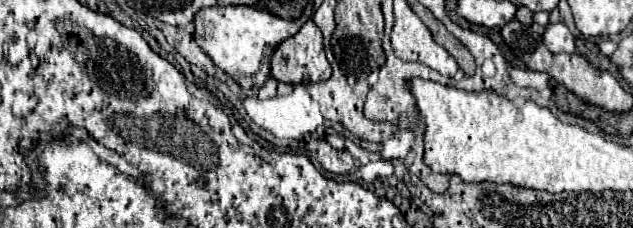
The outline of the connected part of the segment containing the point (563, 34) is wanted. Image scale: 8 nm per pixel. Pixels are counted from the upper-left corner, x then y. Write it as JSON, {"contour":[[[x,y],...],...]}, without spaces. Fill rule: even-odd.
{"contour":[[[557,22],[557,24],[545,24],[545,32],[543,32],[543,42],[545,46],[559,54],[559,52],[569,52],[573,54],[575,52],[575,46],[573,46],[573,34],[569,32],[569,28],[563,24],[563,22]]]}

